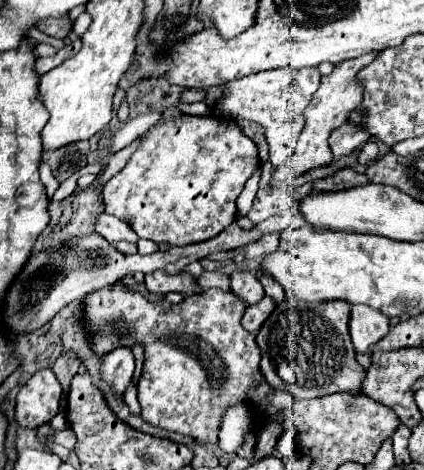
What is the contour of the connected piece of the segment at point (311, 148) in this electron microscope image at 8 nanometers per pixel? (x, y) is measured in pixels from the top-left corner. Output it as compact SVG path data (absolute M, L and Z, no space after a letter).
M368 53L368 55L362 55L358 59L342 61L342 63L334 65L334 71L330 75L324 75L322 77L320 87L314 93L314 97L312 97L312 101L310 101L310 105L306 109L306 121L304 121L304 129L302 129L300 139L298 139L298 145L296 145L294 159L290 159L290 163L286 163L280 169L298 169L296 177L300 177L302 173L306 173L310 169L330 165L332 153L330 153L330 147L328 147L328 137L330 137L330 133L334 129L338 129L338 125L342 125L342 121L346 121L348 113L362 103L362 87L358 85L356 75L374 57L376 57L376 53Z

